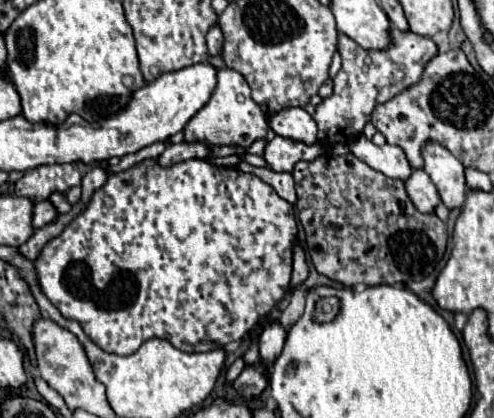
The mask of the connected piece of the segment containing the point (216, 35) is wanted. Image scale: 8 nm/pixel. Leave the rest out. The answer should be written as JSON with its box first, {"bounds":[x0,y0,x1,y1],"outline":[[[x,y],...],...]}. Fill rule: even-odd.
{"bounds":[206,25,224,55],"outline":[[[218,25],[210,27],[208,33],[206,33],[208,53],[210,53],[210,55],[218,55],[218,53],[222,51],[222,43],[224,43],[224,39],[222,39],[222,31],[220,31],[220,27],[218,27]]]}

